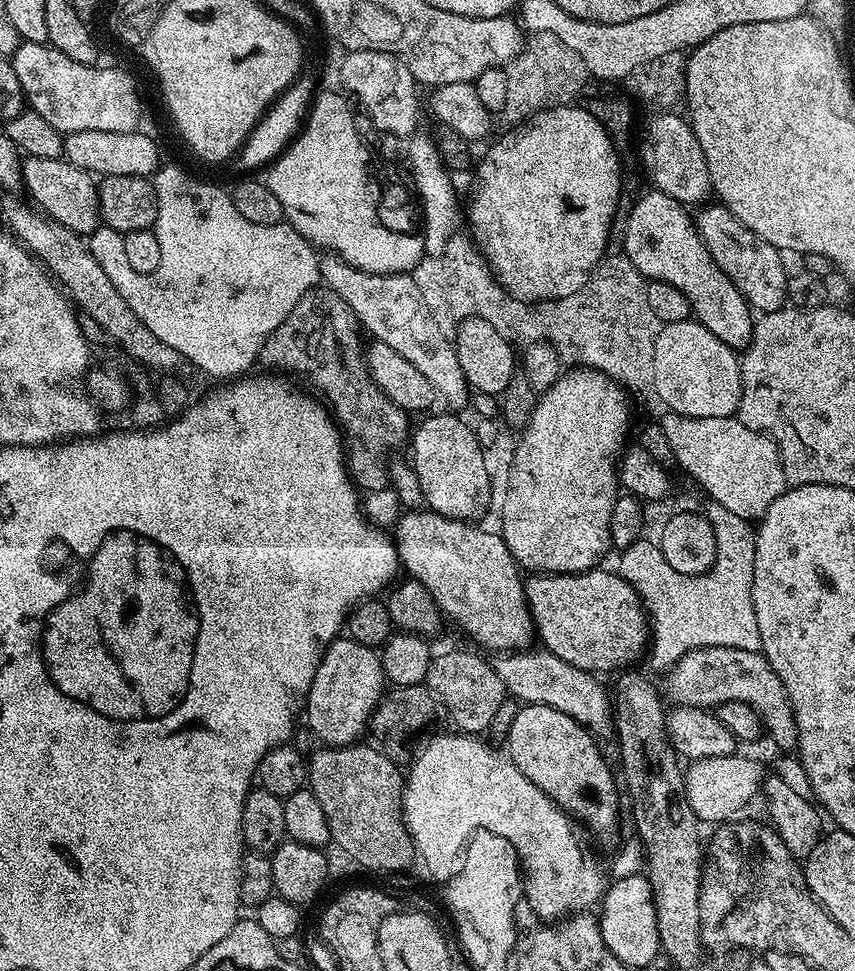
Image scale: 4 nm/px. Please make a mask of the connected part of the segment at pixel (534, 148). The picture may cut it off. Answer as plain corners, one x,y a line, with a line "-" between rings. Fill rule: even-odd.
565,102
555,108
545,108
543,112
535,112
534,115
528,117
521,124
509,131
505,131
503,135
500,136
501,140
485,154
484,157
479,160
475,165
476,168
476,189
472,192
472,201
469,202
468,208
466,204
466,224
472,227
472,236
476,239
475,247
479,249
482,253
483,259
487,261
488,267
491,268
493,272
502,274
502,278
508,284
508,288
512,288
516,292
516,296
544,296
546,299
564,299
568,300
572,297
575,292
580,291
581,286
592,277
592,272
595,270
596,265
600,263
601,260
605,259
606,252
604,252
604,247
608,244
608,231
612,228
612,219
616,216
616,203
620,200
620,167
622,167
622,161
616,151
616,145
613,144
611,136
608,135
607,130
604,128
604,124
598,118
594,118
594,114
590,114
587,107
580,106
580,108
571,108
571,103

